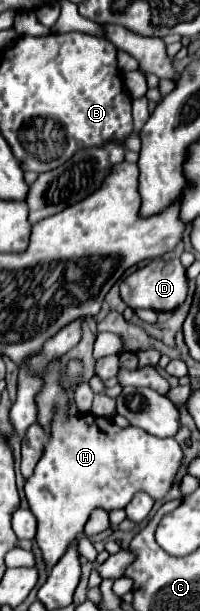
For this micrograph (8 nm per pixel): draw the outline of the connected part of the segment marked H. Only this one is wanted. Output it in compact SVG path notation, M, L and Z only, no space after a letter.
M69 360L65 366L65 376L71 382L69 388L65 388L69 404L67 404L67 416L63 418L61 412L55 412L51 424L47 426L47 444L43 450L41 460L37 462L33 474L25 482L25 496L29 500L29 508L33 516L37 518L37 544L43 550L43 558L47 562L47 568L51 568L65 550L75 542L75 538L83 532L89 516L93 510L101 508L107 514L119 508L125 508L131 498L137 492L149 494L155 502L161 502L167 492L177 484L177 474L183 462L183 446L177 444L175 438L155 438L147 434L141 428L121 428L107 416L95 416L91 412L79 412L75 404L75 390L83 380L83 362L81 360Z

